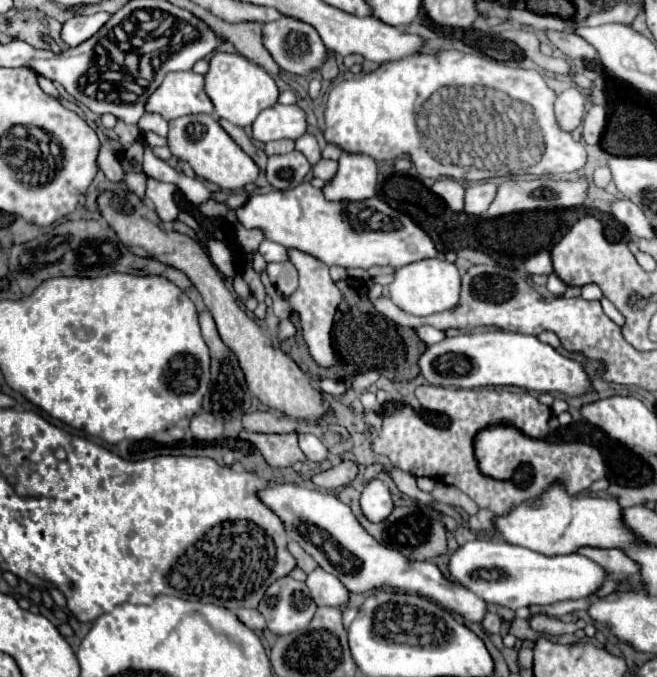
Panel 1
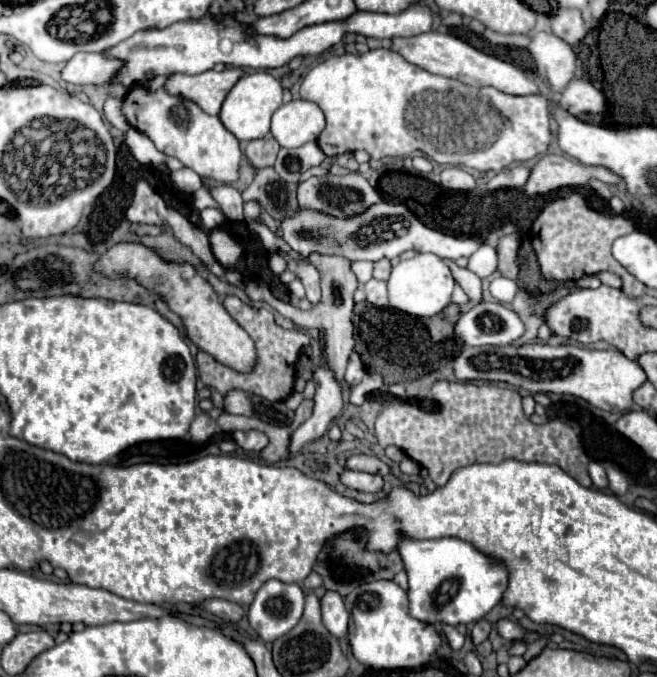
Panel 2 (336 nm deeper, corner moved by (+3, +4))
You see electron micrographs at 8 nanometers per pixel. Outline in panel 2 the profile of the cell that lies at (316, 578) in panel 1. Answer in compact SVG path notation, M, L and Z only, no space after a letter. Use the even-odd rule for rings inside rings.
M327 592L321 600L321 610L323 610L323 624L325 628L335 636L335 638L345 638L347 636L347 624L349 624L349 614L343 606L343 598L337 596L337 592Z

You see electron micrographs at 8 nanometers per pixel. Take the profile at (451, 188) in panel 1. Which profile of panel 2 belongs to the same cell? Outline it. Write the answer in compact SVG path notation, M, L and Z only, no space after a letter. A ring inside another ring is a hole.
M449 166L441 172L441 186L447 190L473 190L475 178L469 172L465 172L463 168Z

